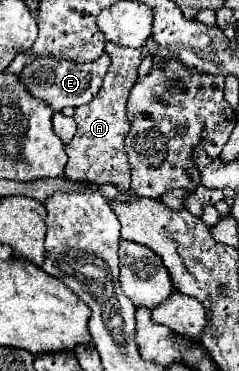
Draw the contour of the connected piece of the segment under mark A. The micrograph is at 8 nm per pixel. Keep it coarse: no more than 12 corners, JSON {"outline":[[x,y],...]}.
{"outline":[[114,45],[90,103],[74,109],[72,181],[130,189],[122,149],[140,49]]}

